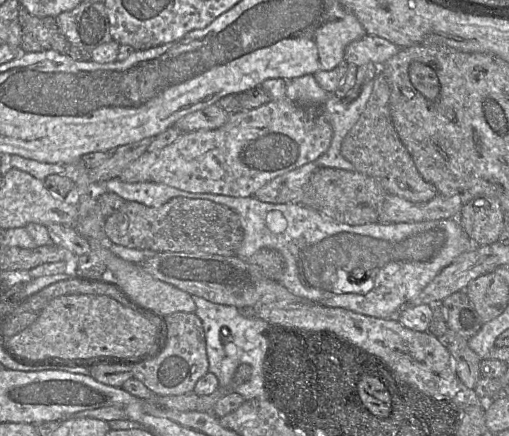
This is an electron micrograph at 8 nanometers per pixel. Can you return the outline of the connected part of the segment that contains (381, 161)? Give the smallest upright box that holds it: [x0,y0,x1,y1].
[341,73,438,202]

